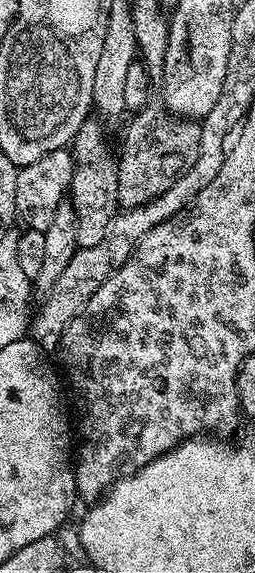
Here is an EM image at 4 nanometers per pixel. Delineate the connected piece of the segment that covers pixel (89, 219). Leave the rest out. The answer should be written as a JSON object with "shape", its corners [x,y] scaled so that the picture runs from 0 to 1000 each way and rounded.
{"shape":[[[392,209],[329,213],[275,250],[282,264],[275,351],[298,379],[290,412],[302,431],[384,426],[384,419],[416,412],[416,396],[431,391],[431,384],[447,384],[447,377],[475,365],[455,298],[463,276],[443,257],[439,262],[424,257],[424,241],[408,236],[404,218],[412,220],[412,215]]]}

